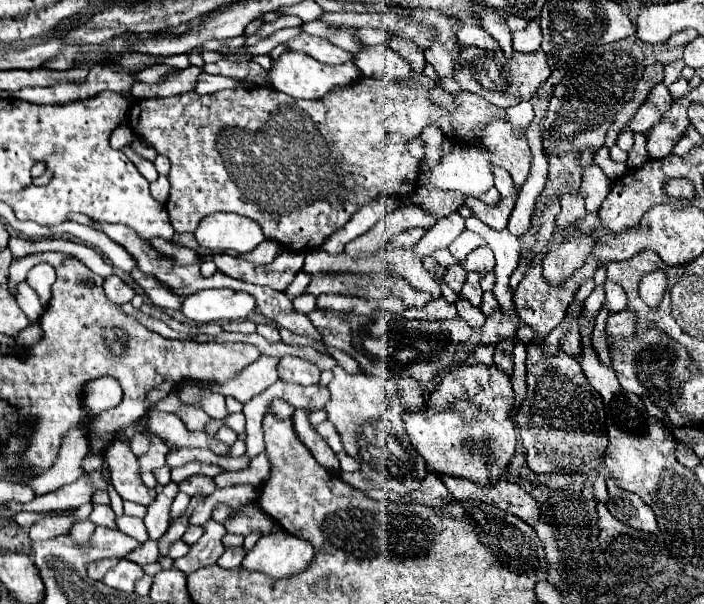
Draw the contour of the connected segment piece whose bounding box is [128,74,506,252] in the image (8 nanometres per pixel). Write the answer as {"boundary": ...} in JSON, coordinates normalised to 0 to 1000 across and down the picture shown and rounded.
{"boundary":[[[599,123],[563,136],[516,127],[489,142],[491,149],[466,152],[466,162],[455,166],[423,166],[381,142],[313,149],[293,159],[270,149],[239,162],[193,166],[185,179],[182,205],[193,225],[207,228],[244,272],[236,348],[250,384],[276,384],[281,368],[298,354],[332,351],[364,364],[378,394],[398,401],[403,411],[435,417],[455,411],[514,338],[568,318],[571,305],[588,311],[594,265],[580,255],[577,235],[591,228],[602,209],[619,202],[636,228],[662,238],[679,232],[679,219],[693,199],[719,192],[719,182],[693,172],[679,156],[648,156],[651,182],[639,189],[611,166],[608,152],[616,139]]]}

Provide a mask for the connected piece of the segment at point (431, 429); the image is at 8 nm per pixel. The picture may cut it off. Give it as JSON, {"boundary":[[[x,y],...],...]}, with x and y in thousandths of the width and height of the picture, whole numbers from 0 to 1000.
{"boundary":[[[651,603],[619,623],[619,639],[605,662],[605,675],[574,689],[574,712],[580,715],[585,738],[602,755],[611,781],[645,785],[653,791],[668,791],[670,798],[679,798],[679,805],[696,805],[705,791],[710,791],[713,778],[730,755],[733,705],[727,695],[727,675],[730,646],[724,623],[713,609],[705,603]]]}

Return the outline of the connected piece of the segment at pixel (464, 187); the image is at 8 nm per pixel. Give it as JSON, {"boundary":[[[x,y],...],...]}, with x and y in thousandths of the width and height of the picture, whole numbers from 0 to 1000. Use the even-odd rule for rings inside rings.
{"boundary":[[[648,242],[639,255],[634,255],[614,281],[611,291],[611,305],[625,310],[641,310],[649,313],[651,318],[665,325],[680,328],[692,315],[702,308],[702,295],[699,295],[699,268],[696,258],[690,255],[690,248],[685,248],[685,242]]]}

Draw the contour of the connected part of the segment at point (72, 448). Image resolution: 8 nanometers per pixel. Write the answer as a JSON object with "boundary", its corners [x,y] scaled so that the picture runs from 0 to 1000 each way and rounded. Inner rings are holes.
{"boundary":[[[107,709],[95,715],[89,724],[81,763],[74,772],[74,778],[40,798],[40,805],[48,808],[51,818],[68,818],[114,791],[119,781],[114,768],[125,748],[125,737],[125,720],[118,709]]]}

